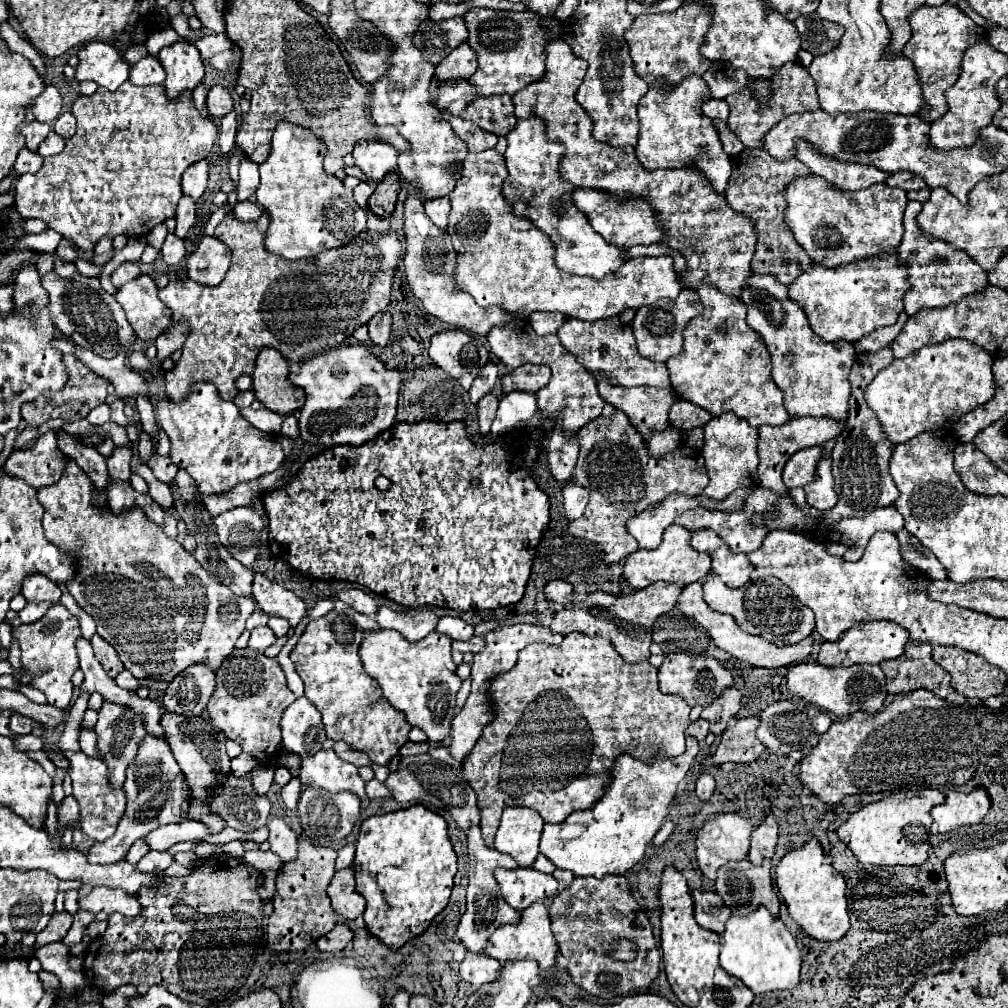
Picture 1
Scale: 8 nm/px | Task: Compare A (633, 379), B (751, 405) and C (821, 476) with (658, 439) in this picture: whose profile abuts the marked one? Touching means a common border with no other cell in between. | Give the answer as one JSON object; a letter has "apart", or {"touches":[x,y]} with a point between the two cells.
{"A":"apart","B":"apart","C":"apart"}

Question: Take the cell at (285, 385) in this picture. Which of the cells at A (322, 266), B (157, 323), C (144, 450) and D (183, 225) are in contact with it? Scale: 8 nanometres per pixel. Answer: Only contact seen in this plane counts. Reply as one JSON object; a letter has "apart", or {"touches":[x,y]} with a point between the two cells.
{"A":{"touches":[273,349]},"B":"apart","C":"apart","D":"apart"}

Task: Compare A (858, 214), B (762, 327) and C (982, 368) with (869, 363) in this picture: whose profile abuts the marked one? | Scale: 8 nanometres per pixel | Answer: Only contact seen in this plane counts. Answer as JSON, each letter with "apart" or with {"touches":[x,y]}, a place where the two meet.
{"A":"apart","B":{"touches":[850,388]},"C":{"touches":[871,409]}}

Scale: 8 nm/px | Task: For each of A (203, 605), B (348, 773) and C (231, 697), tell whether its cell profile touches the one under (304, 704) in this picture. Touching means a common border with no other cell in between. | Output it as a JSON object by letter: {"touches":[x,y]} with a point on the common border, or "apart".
{"A":"apart","B":{"touches":[312,754]},"C":{"touches":[280,722]}}

